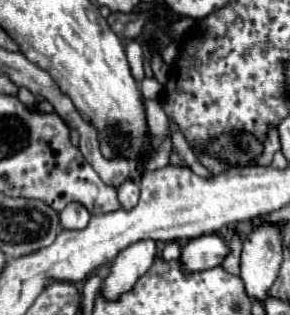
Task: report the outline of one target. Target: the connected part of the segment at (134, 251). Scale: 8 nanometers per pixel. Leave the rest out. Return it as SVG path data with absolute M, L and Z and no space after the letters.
M152 239L138 241L126 247L114 261L110 275L104 281L104 297L118 299L124 291L130 291L134 283L150 269L156 255L156 243Z

